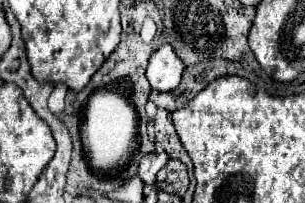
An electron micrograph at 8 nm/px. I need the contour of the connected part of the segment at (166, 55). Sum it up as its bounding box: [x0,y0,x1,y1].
[147,45,185,91]

